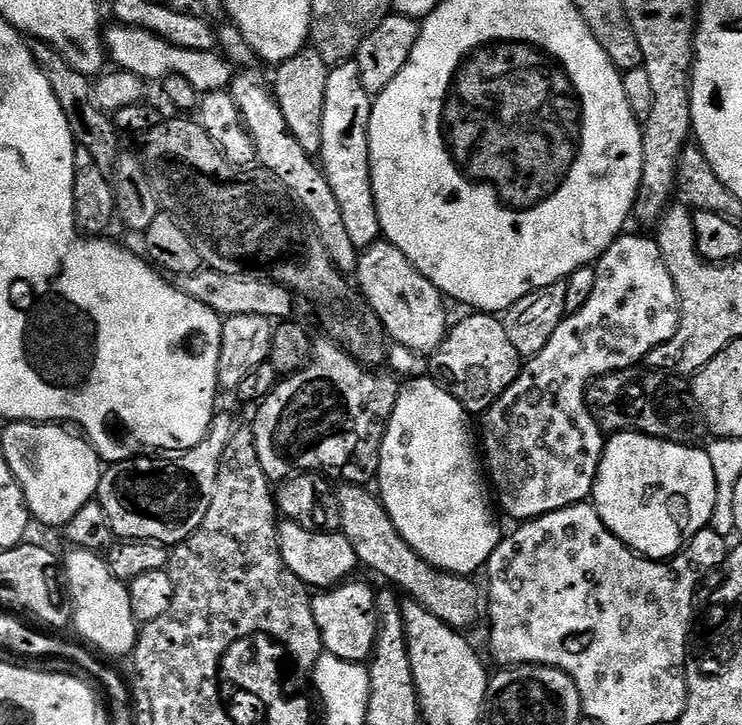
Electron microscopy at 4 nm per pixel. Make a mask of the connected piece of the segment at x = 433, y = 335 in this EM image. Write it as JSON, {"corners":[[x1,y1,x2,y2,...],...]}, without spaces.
{"corners":[[377,242,363,249,358,256,354,279,360,283,361,294,368,299,368,304,372,307,369,309,380,319,385,333,395,343,405,344,407,348,413,348,421,354,435,353,444,337,447,336,450,327,448,312,444,309,446,297,440,289,434,286,434,282,430,282,408,261,406,254,402,254,402,250,398,250,387,242]]}

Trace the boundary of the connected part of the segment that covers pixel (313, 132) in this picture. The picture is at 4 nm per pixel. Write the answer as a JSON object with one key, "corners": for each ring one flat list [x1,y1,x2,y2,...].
{"corners":[[309,46,303,52,294,54,275,69,274,91,280,103,282,114,298,142,310,154,319,153,322,142,322,118,326,106,326,82,330,71,329,64,318,54,315,47]]}

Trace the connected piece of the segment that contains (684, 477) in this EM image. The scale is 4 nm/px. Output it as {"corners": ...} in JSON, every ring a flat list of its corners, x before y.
{"corners":[[617,432,607,437,591,499,608,528,624,544,649,560,668,562,679,557,686,542,691,542,712,524,712,515,716,513,720,499,720,486,711,455,705,449,703,452,700,446,648,436,645,432]]}

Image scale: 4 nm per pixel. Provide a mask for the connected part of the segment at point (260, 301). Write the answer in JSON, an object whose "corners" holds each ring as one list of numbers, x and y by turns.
{"corners":[[201,270,191,273,185,280,188,281,183,281,184,291,198,302,210,306,222,318,238,314,258,314,268,317,273,322,280,322,293,315,291,314,293,289,287,288,285,284,278,284,267,276,254,276,243,270,239,272]]}

